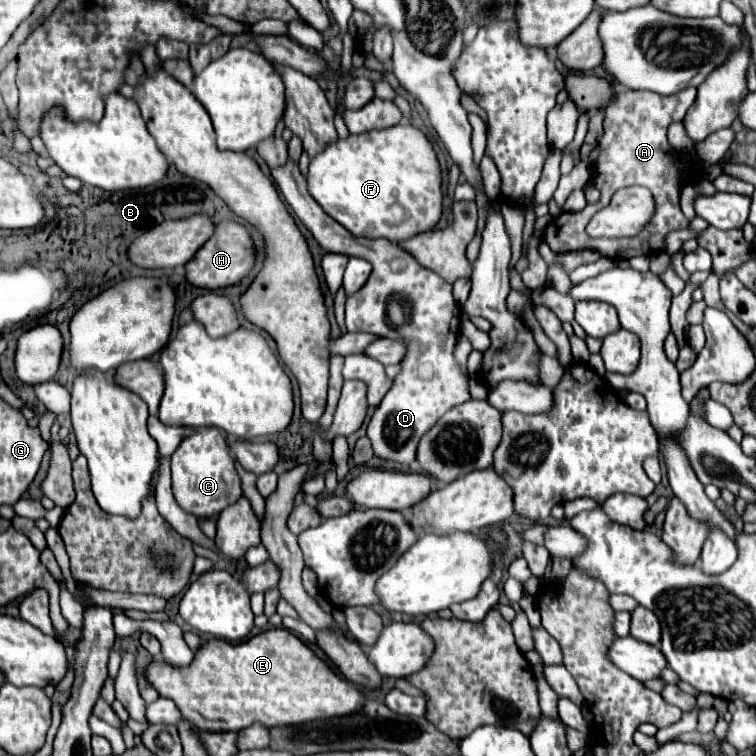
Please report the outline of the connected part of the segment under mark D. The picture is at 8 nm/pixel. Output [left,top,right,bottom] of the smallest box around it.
[271,161,471,463]

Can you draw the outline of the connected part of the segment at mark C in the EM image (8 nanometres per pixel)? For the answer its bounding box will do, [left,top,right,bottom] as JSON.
[171,427,241,519]

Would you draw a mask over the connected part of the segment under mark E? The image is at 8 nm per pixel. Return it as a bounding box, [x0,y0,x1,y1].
[145,629,363,733]

